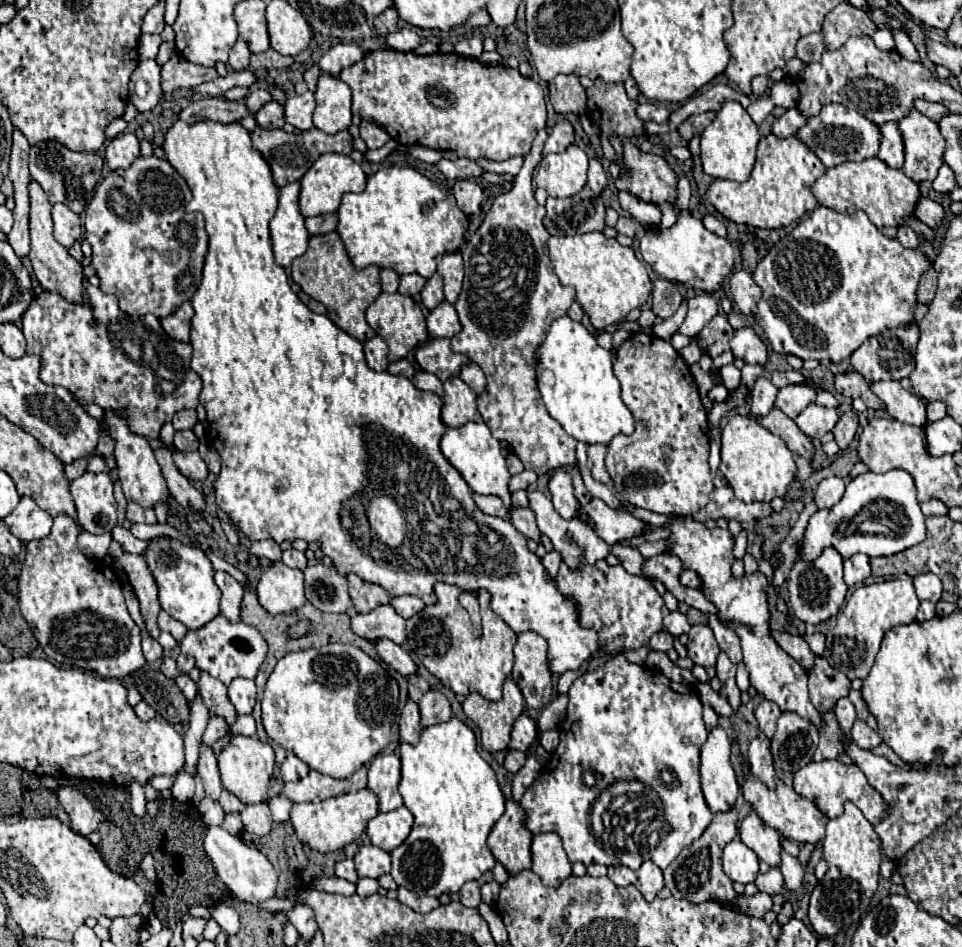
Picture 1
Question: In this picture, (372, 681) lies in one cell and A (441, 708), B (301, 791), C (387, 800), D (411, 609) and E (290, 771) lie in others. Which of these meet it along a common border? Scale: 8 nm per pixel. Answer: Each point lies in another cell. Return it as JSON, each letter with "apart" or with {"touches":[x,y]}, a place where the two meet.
{"A":"apart","B":{"touches":[337,778]},"C":{"touches":[374,758]},"D":"apart","E":{"touches":[300,759]}}

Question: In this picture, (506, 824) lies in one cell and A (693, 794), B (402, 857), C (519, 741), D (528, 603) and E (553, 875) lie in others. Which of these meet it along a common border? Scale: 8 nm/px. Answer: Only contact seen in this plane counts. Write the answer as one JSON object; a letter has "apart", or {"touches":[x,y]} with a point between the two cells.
{"A":{"touches":[524,819]},"B":{"touches":[489,833]},"C":"apart","D":"apart","E":{"touches":[530,852]}}

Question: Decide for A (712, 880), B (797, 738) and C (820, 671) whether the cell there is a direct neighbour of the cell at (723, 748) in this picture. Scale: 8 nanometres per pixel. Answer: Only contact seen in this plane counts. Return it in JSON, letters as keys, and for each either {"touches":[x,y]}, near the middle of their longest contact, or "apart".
{"A":{"touches":[724,811]},"B":"apart","C":"apart"}

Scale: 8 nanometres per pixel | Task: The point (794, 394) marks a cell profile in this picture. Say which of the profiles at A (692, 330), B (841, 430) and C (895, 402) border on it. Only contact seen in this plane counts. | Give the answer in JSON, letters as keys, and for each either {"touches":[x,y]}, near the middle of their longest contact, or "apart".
{"A":"apart","B":"apart","C":"apart"}

